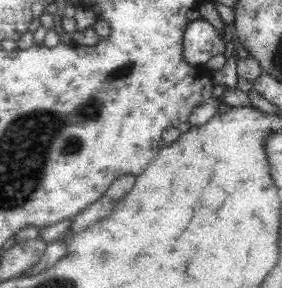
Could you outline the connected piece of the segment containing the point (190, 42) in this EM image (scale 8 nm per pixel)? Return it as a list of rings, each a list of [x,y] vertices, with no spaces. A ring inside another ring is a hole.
[[[199,18],[189,24],[183,46],[185,46],[183,50],[185,62],[193,66],[205,66],[213,56],[225,54],[227,50],[225,32],[217,30],[205,18]]]

